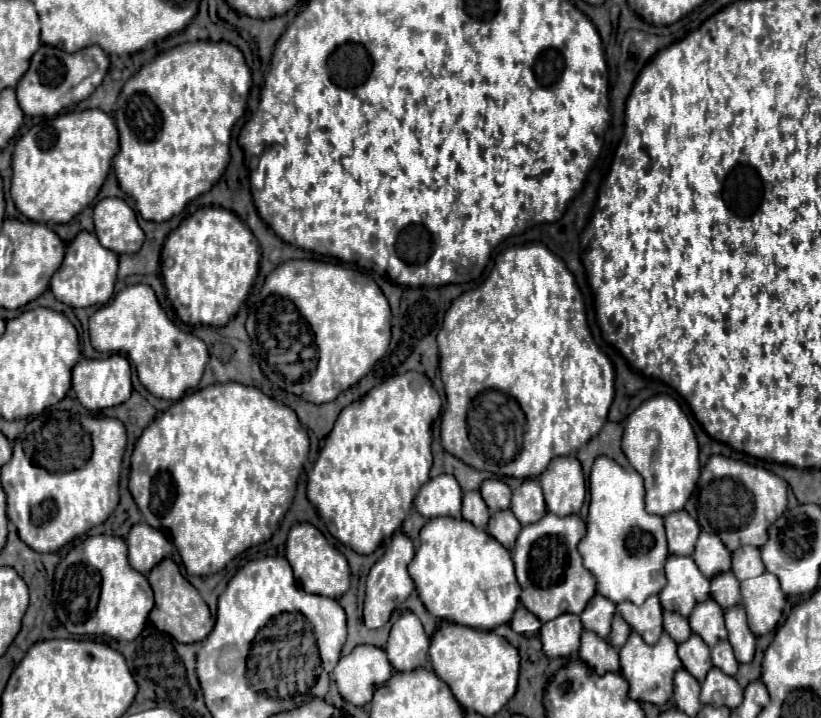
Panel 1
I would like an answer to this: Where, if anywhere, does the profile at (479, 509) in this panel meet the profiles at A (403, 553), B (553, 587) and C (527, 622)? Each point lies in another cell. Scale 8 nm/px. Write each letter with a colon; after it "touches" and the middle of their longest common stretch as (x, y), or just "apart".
A: apart
B: apart
C: apart

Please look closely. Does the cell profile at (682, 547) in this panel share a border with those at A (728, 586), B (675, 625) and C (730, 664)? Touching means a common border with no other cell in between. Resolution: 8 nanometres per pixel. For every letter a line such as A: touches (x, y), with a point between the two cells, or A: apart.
A: apart
B: apart
C: apart

